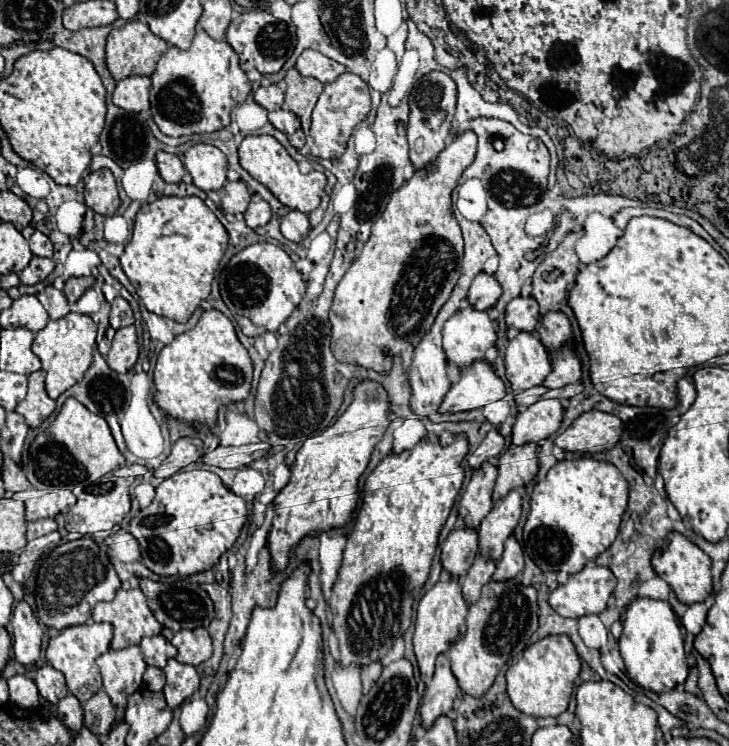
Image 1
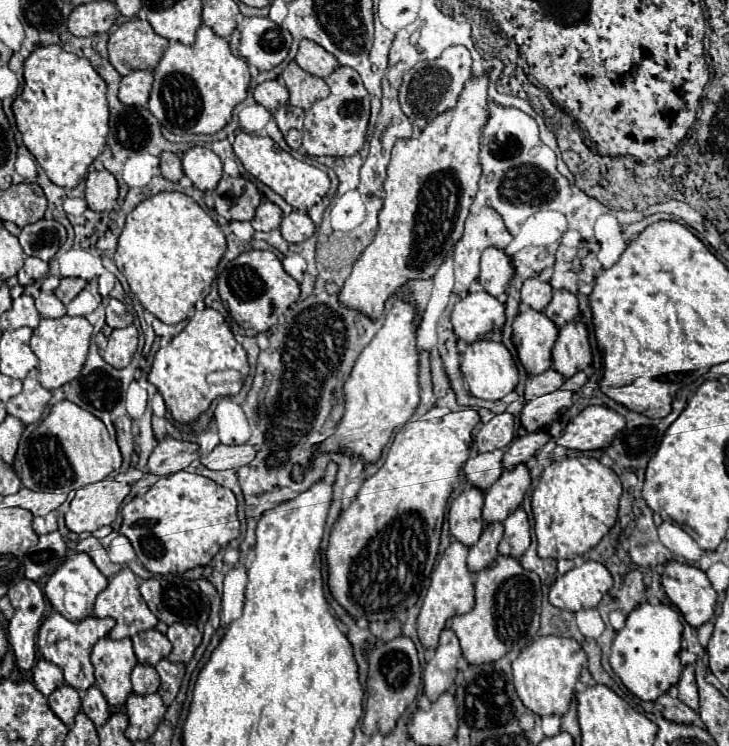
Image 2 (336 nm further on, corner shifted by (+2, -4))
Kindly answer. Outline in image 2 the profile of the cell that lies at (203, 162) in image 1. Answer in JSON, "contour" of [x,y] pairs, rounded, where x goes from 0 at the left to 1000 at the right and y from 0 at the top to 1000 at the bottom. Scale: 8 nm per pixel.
{"contour":[[[262,197],[251,208],[251,229],[270,253],[287,256],[298,251],[306,235],[306,221],[292,202],[281,197]]]}

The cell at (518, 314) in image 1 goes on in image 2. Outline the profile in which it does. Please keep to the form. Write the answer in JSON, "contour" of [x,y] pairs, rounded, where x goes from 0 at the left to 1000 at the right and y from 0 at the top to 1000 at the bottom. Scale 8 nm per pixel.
{"contour":[[[728,371],[715,385],[715,406],[720,412],[728,412],[734,417],[745,417],[750,406],[756,403],[756,382],[739,377],[737,371]]]}

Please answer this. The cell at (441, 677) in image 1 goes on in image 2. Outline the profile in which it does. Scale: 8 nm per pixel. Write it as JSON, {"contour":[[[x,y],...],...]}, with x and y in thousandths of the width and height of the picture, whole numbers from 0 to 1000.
{"contour":[[[608,843],[597,881],[580,897],[580,921],[588,940],[599,940],[624,913],[627,886],[632,881],[630,857],[619,843]]]}

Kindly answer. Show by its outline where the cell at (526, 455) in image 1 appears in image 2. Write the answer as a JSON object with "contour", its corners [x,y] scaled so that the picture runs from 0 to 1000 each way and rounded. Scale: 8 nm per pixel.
{"contour":[[[734,578],[734,580],[723,580],[720,586],[706,588],[698,602],[690,610],[690,626],[693,629],[704,629],[712,621],[720,621],[726,613],[734,610],[737,602],[742,602],[750,591],[753,591],[753,580],[750,578]]]}

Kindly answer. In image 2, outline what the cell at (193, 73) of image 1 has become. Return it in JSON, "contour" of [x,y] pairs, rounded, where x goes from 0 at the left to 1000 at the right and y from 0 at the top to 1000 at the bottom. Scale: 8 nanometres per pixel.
{"contour":[[[284,34],[270,39],[267,58],[254,63],[235,58],[224,71],[218,87],[210,92],[213,111],[204,130],[204,149],[218,165],[243,181],[254,178],[298,178],[314,162],[322,141],[328,141],[342,122],[342,92],[331,76],[314,68],[314,58],[298,50]]]}

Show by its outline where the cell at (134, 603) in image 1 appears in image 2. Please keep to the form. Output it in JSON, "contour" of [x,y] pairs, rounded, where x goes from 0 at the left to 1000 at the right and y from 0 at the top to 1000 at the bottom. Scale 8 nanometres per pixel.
{"contour":[[[166,763],[152,773],[144,792],[136,795],[128,816],[130,827],[152,827],[160,838],[152,843],[152,857],[182,854],[193,846],[213,843],[215,827],[204,819],[188,790],[188,773],[177,763]]]}

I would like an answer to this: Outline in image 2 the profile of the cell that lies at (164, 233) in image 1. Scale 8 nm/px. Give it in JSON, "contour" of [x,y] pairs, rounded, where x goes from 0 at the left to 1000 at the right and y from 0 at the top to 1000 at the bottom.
{"contour":[[[215,259],[174,288],[158,355],[204,420],[224,433],[248,433],[259,425],[265,409],[287,395],[295,358],[310,331],[303,304],[259,261]]]}

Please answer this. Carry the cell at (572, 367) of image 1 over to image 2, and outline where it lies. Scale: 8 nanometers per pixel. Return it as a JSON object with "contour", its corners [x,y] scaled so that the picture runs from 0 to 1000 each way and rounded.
{"contour":[[[783,430],[767,441],[767,452],[759,465],[759,495],[775,508],[802,495],[811,487],[811,462],[805,441],[797,430]]]}

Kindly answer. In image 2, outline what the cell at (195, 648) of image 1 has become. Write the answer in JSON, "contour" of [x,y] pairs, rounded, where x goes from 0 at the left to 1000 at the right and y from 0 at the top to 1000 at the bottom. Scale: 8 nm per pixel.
{"contour":[[[237,835],[229,846],[229,857],[237,862],[237,873],[232,878],[235,889],[259,889],[265,883],[267,870],[276,862],[276,849],[267,838]]]}

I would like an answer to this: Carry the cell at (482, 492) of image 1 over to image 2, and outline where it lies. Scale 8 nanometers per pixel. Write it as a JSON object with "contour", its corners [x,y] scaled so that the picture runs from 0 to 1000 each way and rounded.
{"contour":[[[674,605],[674,607],[657,607],[646,613],[635,631],[641,639],[641,647],[646,653],[654,653],[660,658],[668,658],[684,639],[687,639],[687,613],[690,605]]]}

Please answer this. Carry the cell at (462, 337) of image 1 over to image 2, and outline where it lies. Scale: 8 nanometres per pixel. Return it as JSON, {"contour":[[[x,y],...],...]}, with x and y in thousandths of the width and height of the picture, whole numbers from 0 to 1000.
{"contour":[[[668,390],[643,393],[635,398],[619,420],[619,433],[627,454],[641,462],[663,454],[671,444],[687,441],[693,433],[693,412]]]}

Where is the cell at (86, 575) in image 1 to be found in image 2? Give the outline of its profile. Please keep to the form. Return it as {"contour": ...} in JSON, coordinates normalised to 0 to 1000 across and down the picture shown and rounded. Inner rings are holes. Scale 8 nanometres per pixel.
{"contour":[[[106,741],[106,744],[100,744],[100,747],[95,747],[70,773],[67,773],[67,779],[64,779],[64,784],[62,784],[62,798],[64,798],[64,803],[70,806],[70,811],[75,814],[75,819],[81,819],[89,830],[95,830],[95,832],[111,832],[111,830],[117,830],[117,827],[122,827],[125,822],[128,822],[128,808],[130,808],[130,803],[133,803],[133,798],[141,792],[147,787],[147,773],[130,760],[130,755],[125,752],[125,747],[119,744],[119,741]],[[108,798],[114,798],[114,808],[108,811],[95,811],[95,803],[103,803],[103,800],[108,800]]]}

